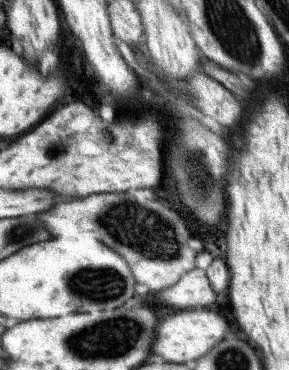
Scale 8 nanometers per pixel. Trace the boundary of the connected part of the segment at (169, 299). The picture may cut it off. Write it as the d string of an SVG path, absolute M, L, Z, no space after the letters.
M198 268L181 277L181 280L169 289L151 296L151 300L155 300L155 296L157 300L163 300L167 306L173 306L175 310L181 311L209 308L219 298L207 272Z

